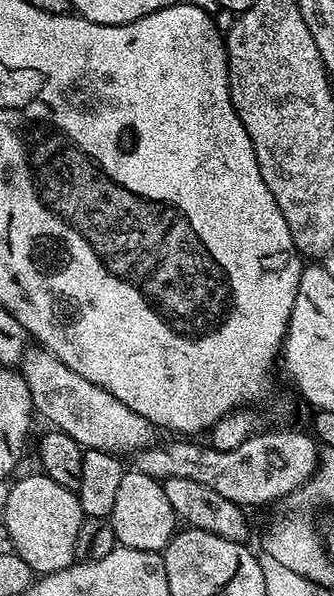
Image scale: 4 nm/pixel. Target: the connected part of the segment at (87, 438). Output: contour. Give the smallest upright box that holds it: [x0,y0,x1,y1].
[19,348,157,456]

